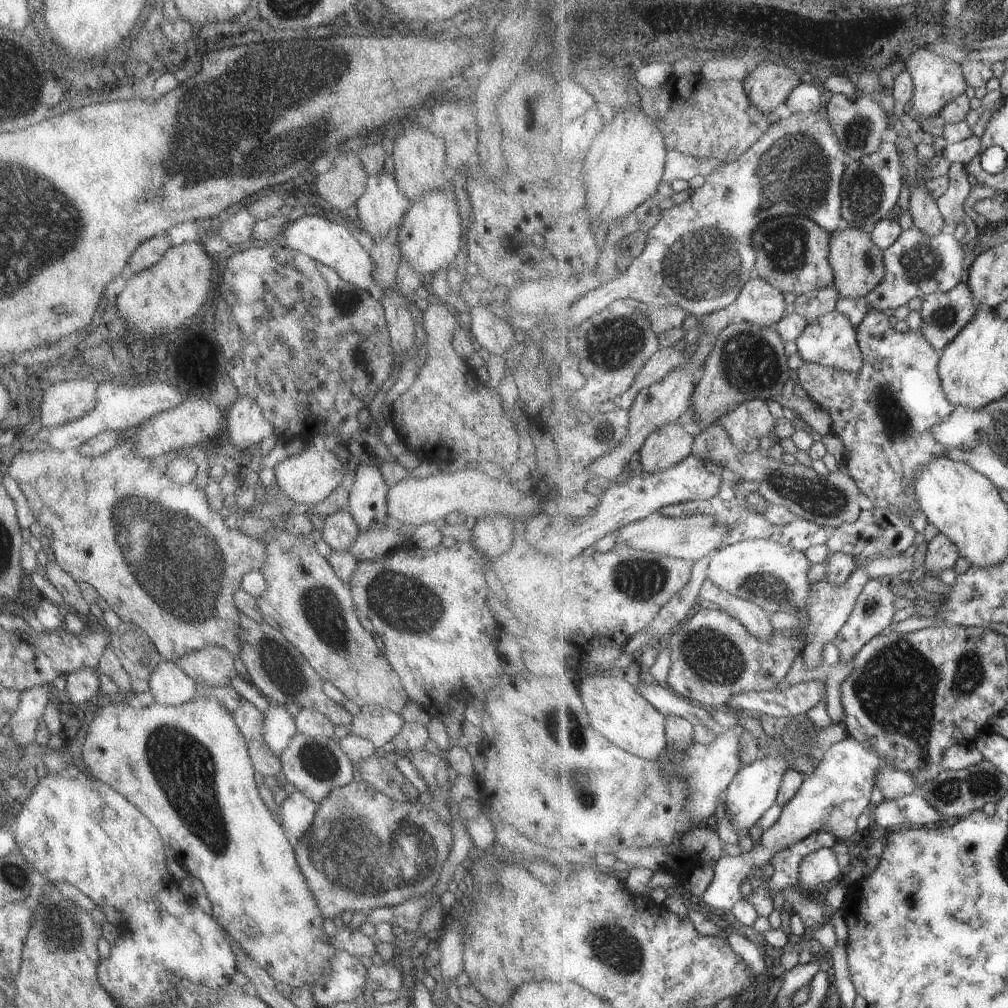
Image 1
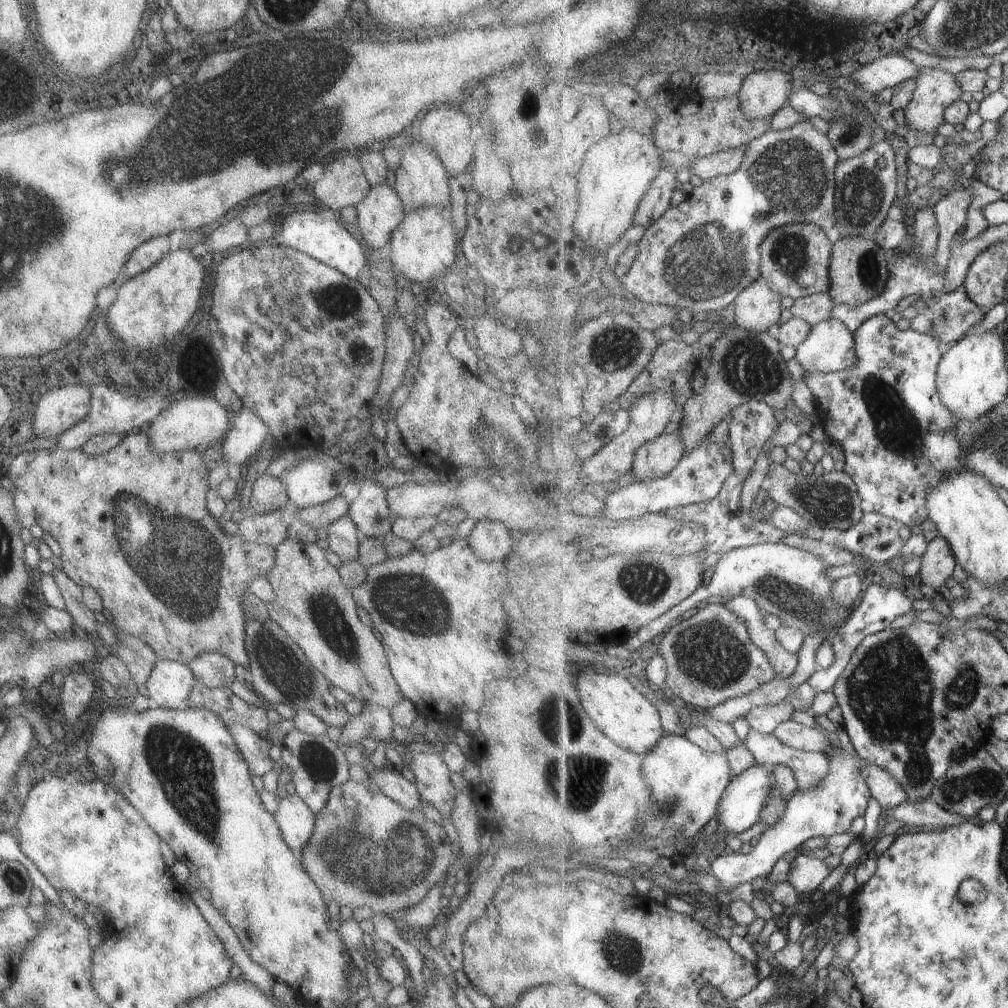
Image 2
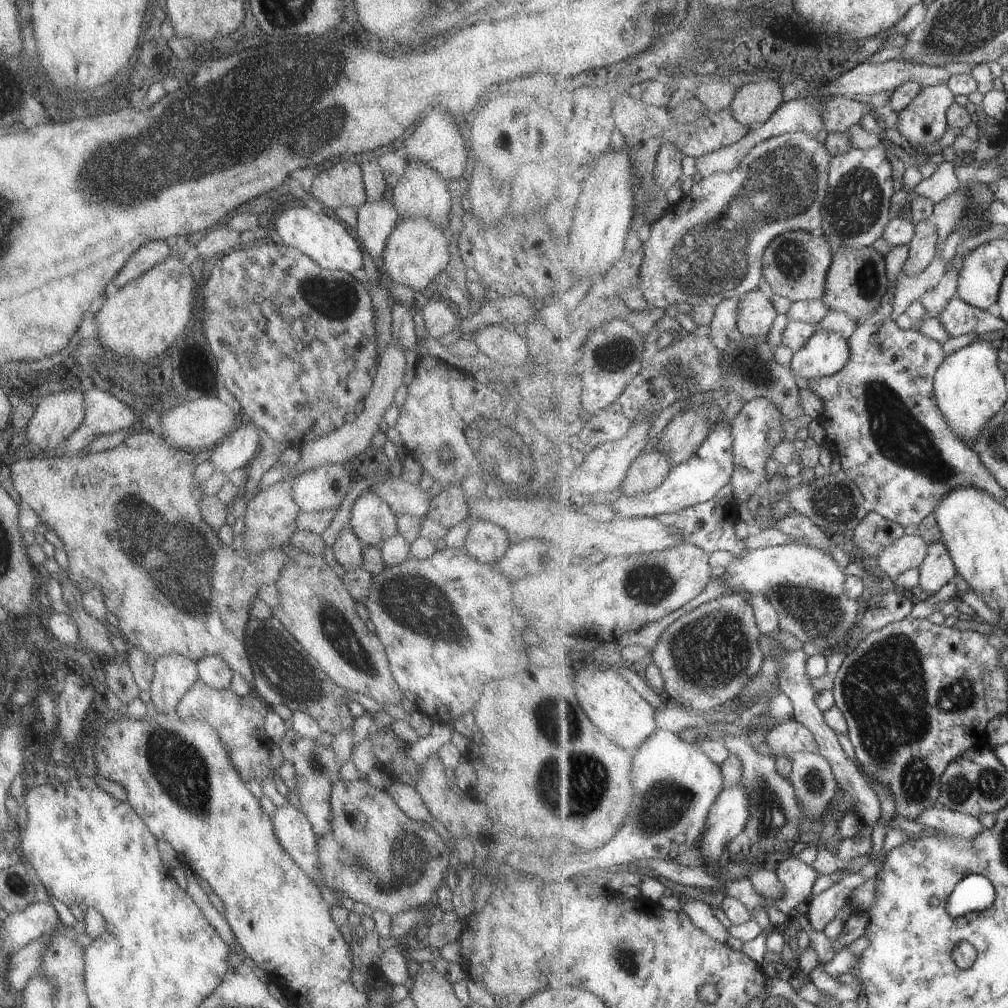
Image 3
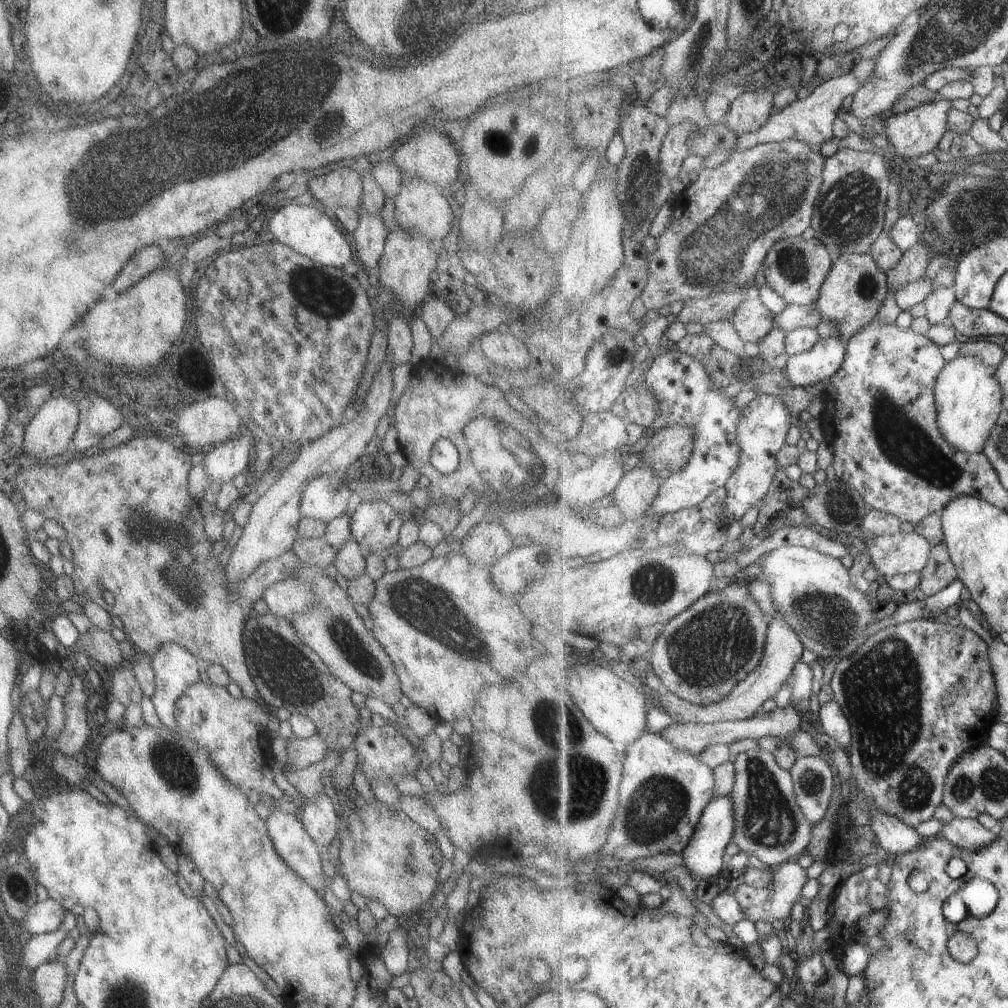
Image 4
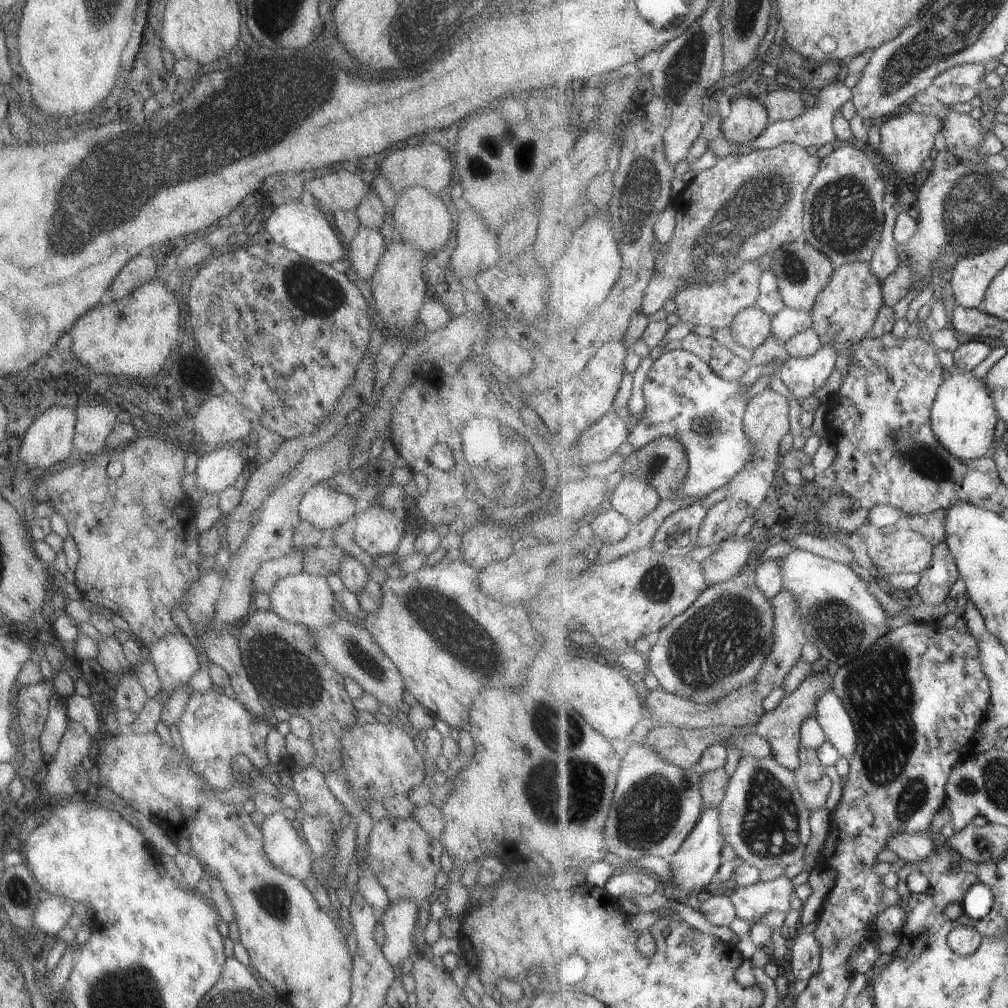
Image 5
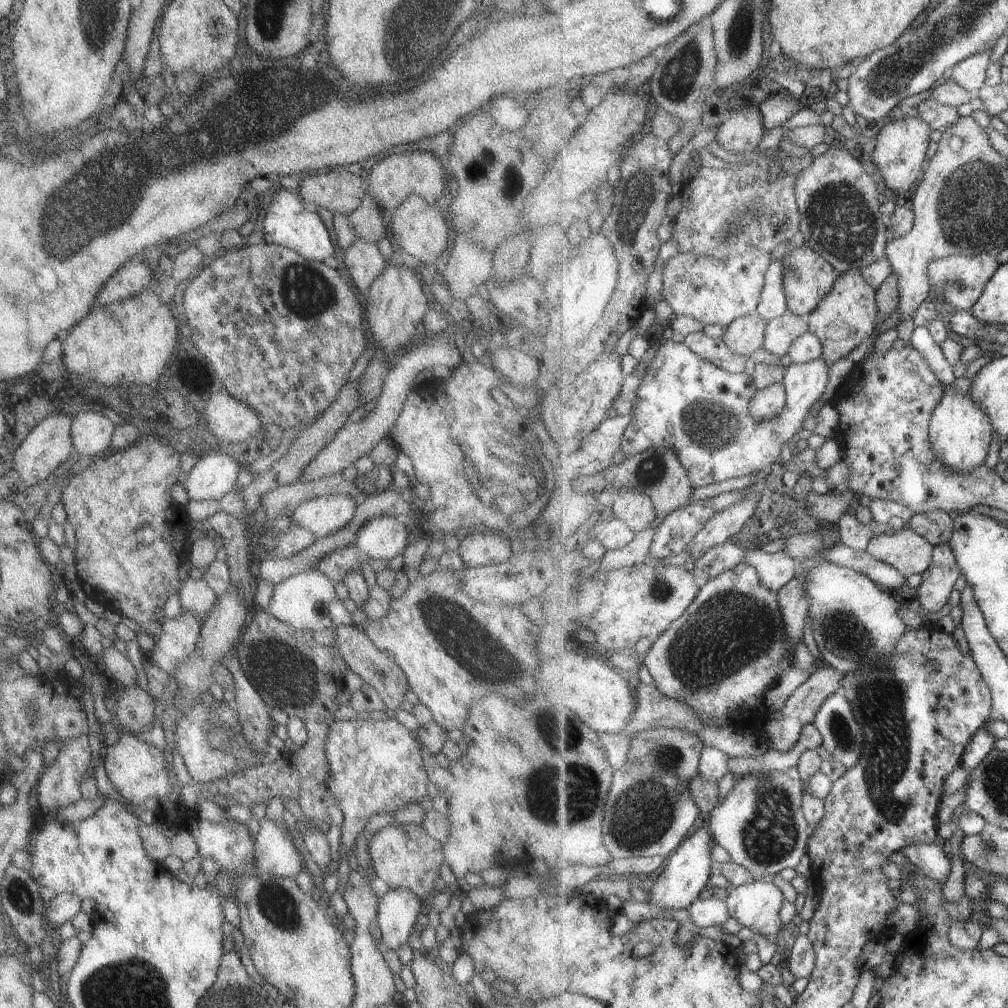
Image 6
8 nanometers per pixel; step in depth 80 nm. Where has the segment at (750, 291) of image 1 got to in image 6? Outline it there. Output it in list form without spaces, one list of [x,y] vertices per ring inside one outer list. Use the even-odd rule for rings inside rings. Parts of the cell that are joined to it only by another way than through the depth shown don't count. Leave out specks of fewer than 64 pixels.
[[[757,312],[739,317],[724,329],[723,339],[729,348],[740,355],[748,356],[751,352],[763,348],[766,328],[769,324]]]

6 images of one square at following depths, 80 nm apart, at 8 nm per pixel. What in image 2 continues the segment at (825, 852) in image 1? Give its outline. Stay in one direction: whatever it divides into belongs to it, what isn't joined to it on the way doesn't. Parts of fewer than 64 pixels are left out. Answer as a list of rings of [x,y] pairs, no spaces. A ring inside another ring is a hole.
[[[797,856],[794,858],[788,881],[798,890],[802,897],[809,896],[818,890],[821,882],[831,874],[831,866],[823,859],[811,856]]]

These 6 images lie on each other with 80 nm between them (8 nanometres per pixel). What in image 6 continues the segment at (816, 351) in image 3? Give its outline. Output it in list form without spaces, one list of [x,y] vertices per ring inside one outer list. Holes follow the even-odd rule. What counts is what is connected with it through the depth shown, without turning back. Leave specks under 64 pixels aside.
[[[666,334],[659,340],[649,340],[649,346],[657,343],[654,359],[645,370],[641,385],[638,387],[634,417],[624,430],[621,449],[625,458],[645,453],[651,447],[665,447],[674,450],[687,469],[692,485],[709,486],[728,478],[741,478],[751,472],[772,469],[778,466],[779,456],[785,444],[792,444],[804,432],[803,424],[811,415],[814,404],[825,394],[829,382],[829,365],[823,356],[810,363],[793,363],[786,370],[783,384],[788,394],[786,410],[778,417],[760,421],[752,415],[751,405],[757,394],[757,384],[753,375],[732,373],[711,361],[701,358],[684,341],[675,342]]]

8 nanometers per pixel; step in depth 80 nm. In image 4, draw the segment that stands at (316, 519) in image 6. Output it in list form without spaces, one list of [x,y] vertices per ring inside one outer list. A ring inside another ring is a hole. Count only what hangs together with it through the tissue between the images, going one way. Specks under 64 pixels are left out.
[[[327,475],[313,477],[301,492],[298,506],[300,516],[328,524],[339,514],[345,513],[349,493],[343,478]]]

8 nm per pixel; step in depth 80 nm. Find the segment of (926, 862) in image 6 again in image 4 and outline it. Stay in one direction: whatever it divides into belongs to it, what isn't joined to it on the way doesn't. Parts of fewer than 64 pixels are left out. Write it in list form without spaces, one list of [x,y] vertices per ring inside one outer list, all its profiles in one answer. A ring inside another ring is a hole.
[[[868,803],[868,813],[872,816],[872,827],[878,836],[880,846],[892,856],[916,851],[921,848],[925,838],[898,818],[883,812],[877,805]]]

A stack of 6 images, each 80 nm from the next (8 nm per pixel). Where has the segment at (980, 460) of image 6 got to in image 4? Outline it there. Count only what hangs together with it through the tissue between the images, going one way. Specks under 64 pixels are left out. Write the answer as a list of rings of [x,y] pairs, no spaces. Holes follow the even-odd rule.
[[[961,357],[949,361],[938,376],[936,401],[938,406],[938,425],[943,436],[957,449],[967,454],[981,453],[994,432],[999,414],[1003,412],[1003,389],[995,378],[995,371],[979,357]]]

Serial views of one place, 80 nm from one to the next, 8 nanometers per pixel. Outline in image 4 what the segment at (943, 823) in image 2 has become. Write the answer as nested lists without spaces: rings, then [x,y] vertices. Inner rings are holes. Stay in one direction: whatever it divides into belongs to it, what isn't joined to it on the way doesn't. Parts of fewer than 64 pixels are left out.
[[[953,815],[948,823],[943,824],[942,832],[952,845],[977,853],[990,847],[998,839],[999,830],[999,823],[996,827],[987,829],[976,819],[962,819]]]

